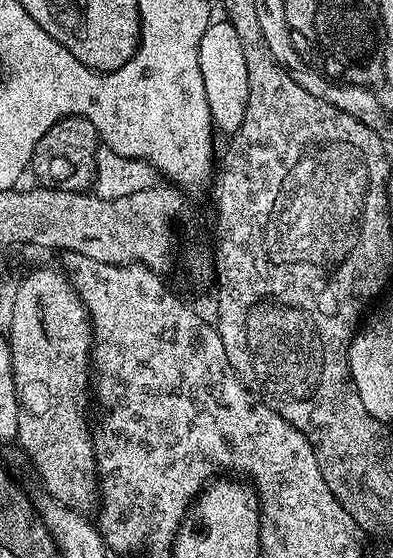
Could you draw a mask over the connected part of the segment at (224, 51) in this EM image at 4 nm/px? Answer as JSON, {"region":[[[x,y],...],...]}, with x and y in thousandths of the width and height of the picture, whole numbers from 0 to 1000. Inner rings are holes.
{"region":[[[578,36],[542,38],[514,61],[506,77],[506,116],[547,231],[557,238],[565,235],[573,240],[601,237],[623,217],[634,142],[626,108],[618,102],[616,75],[608,73],[603,54]]]}

